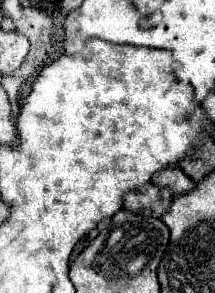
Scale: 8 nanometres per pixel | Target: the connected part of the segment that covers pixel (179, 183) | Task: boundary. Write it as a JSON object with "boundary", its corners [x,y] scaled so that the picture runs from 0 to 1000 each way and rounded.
{"boundary":[[[777,567],[777,573],[740,580],[740,587],[721,587],[702,621],[795,642],[795,655],[814,669],[851,662],[851,655],[879,655],[879,642],[898,642],[898,628],[907,628],[879,601],[860,601],[860,587],[833,567]]]}

